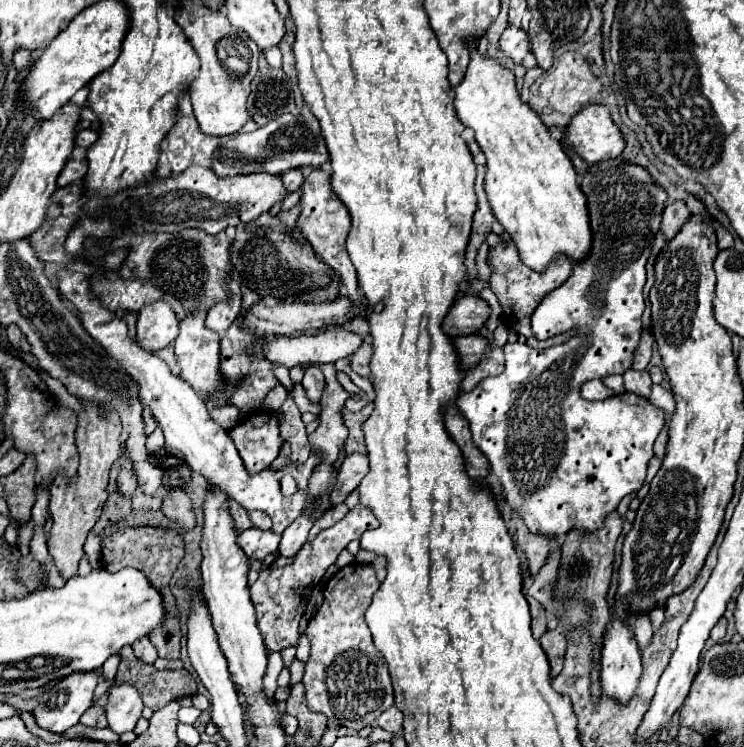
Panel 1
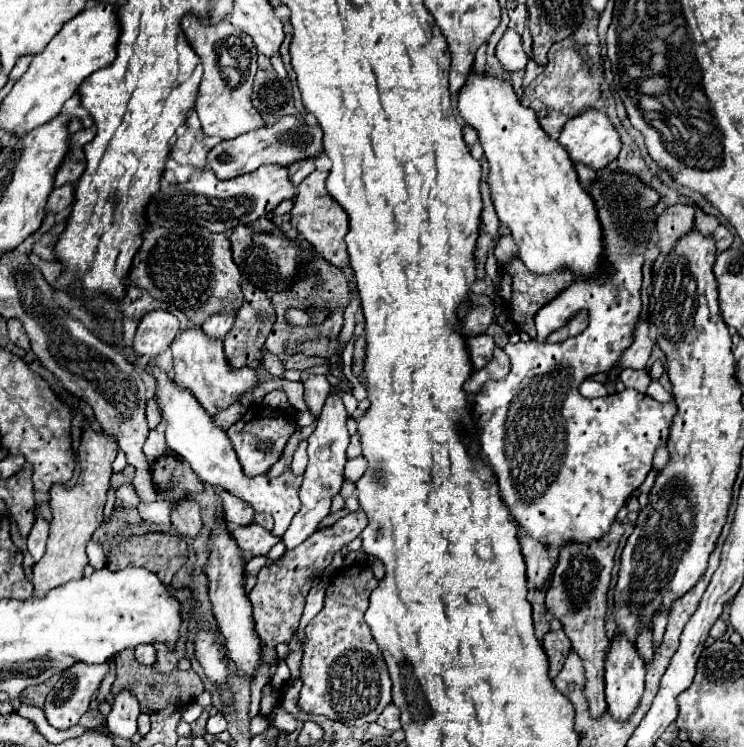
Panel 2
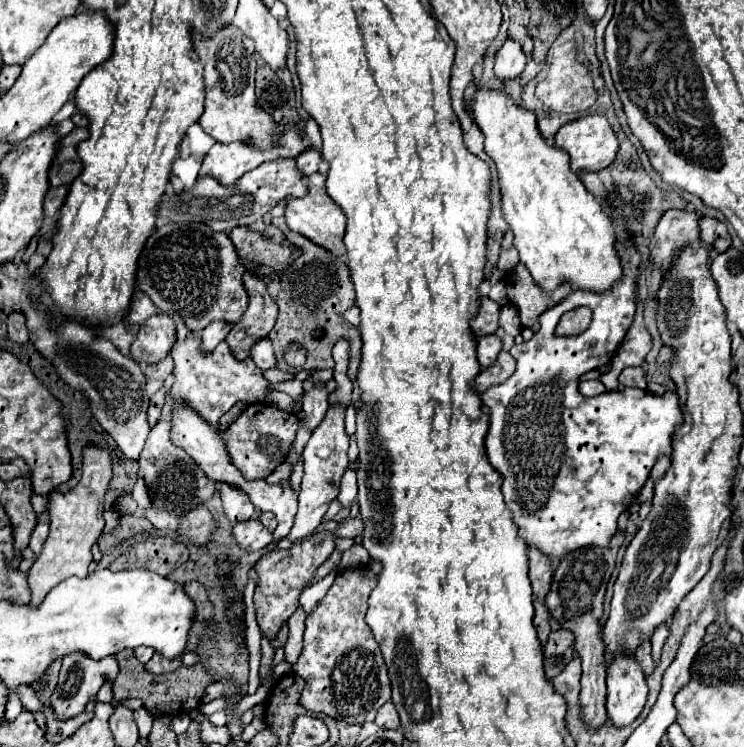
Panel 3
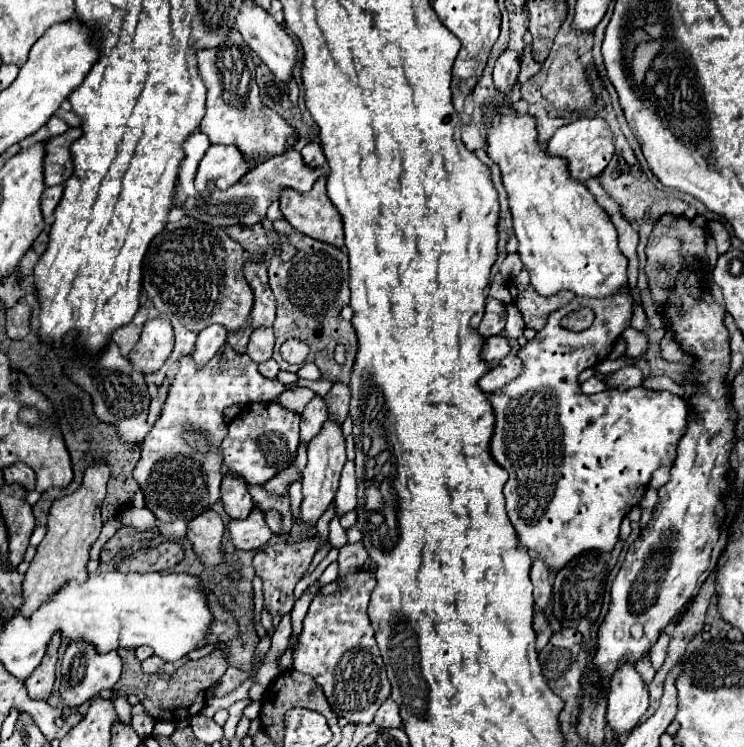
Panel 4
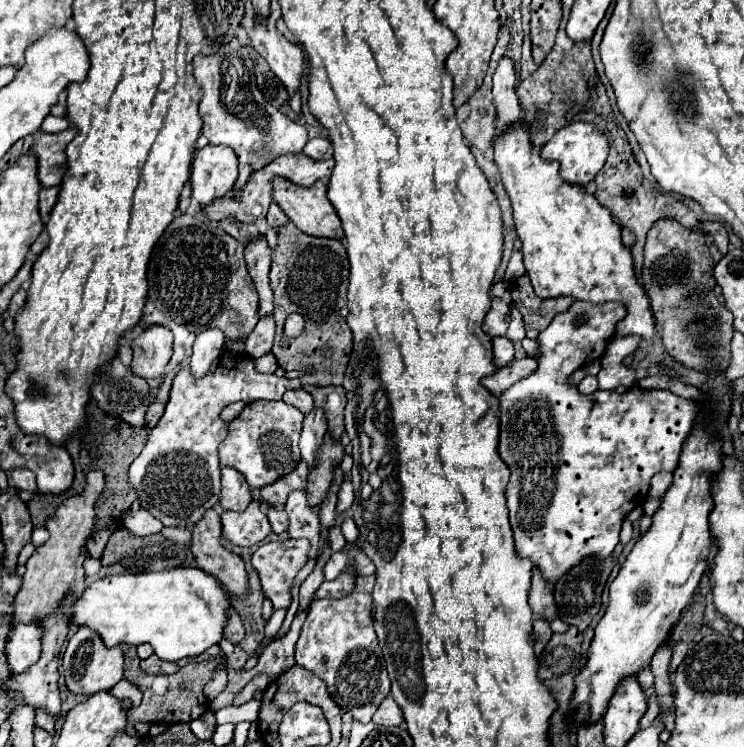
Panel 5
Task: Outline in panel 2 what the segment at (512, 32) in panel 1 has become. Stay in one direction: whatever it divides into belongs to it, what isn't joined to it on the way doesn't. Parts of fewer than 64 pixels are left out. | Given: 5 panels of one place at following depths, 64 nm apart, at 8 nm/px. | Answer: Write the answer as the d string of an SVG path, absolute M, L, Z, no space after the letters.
M508 28L496 46L496 56L508 72L522 70L528 62L528 56L522 46L522 36L516 30Z

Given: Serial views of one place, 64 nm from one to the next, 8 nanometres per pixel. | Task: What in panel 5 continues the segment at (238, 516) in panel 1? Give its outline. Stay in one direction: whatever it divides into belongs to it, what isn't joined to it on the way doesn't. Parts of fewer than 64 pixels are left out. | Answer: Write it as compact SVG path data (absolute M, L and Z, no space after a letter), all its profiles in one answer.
M224 466L222 468L222 496L220 496L222 508L234 510L234 512L244 512L250 502L252 502L252 492L250 492L244 476L238 470Z

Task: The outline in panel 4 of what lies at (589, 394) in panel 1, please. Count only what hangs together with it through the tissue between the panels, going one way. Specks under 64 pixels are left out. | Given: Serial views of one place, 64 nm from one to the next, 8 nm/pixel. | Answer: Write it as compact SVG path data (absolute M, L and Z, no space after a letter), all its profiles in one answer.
M596 376L588 378L588 380L582 384L582 392L584 392L584 394L596 394L596 392L602 392L602 390L606 390L606 384L604 384L600 378L596 378Z

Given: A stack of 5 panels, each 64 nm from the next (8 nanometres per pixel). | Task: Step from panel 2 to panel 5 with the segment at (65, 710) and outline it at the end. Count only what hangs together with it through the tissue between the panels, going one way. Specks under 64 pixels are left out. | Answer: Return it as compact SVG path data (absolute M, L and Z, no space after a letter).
M80 628L68 642L68 648L62 658L62 668L66 676L66 688L72 694L82 694L82 696L92 696L102 690L112 690L122 680L122 650L120 648L104 648L104 642L96 638L90 630Z

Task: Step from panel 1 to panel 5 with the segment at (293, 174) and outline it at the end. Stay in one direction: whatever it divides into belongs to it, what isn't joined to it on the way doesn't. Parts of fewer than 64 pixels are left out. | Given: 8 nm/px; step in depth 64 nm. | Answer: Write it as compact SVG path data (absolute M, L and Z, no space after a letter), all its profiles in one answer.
M320 136L320 138L308 140L308 144L304 146L302 152L308 154L308 158L312 158L312 160L322 160L322 158L328 158L330 156L332 146L330 146L330 142L328 142L326 136Z

